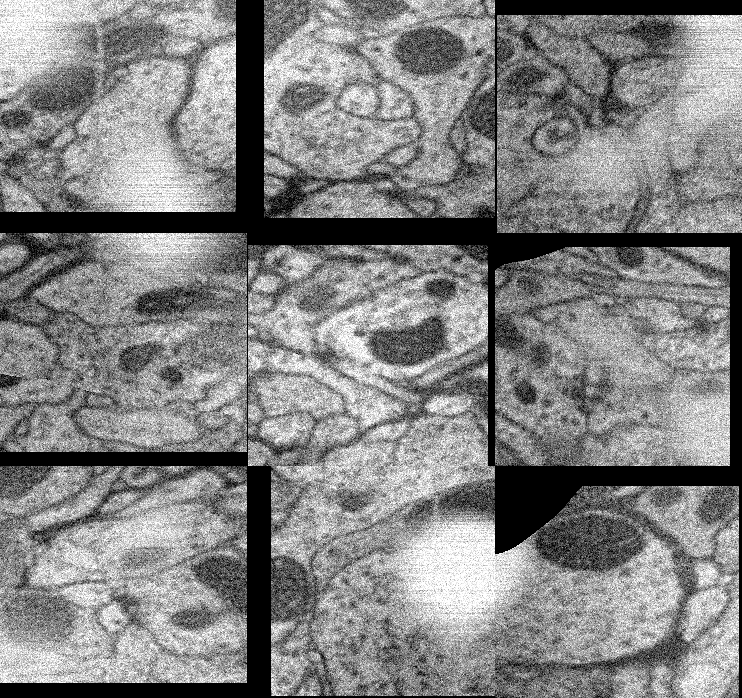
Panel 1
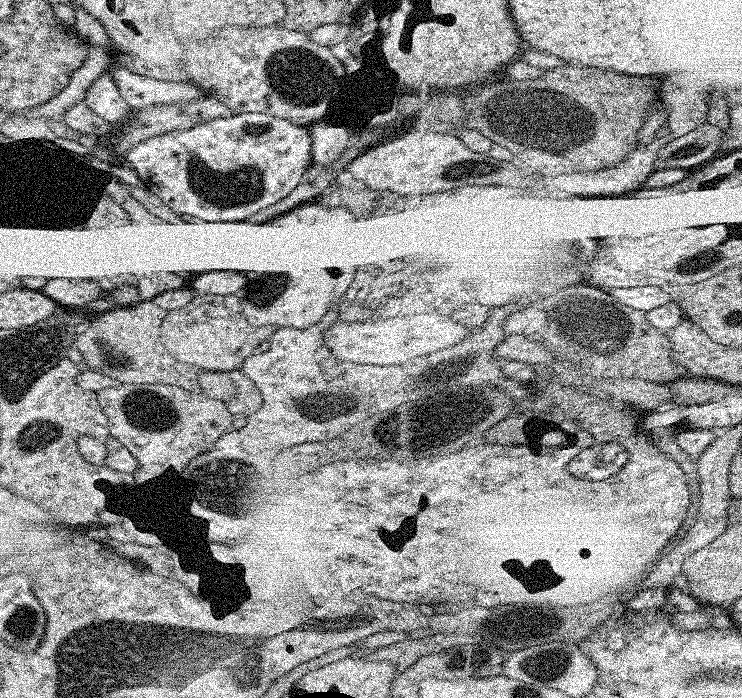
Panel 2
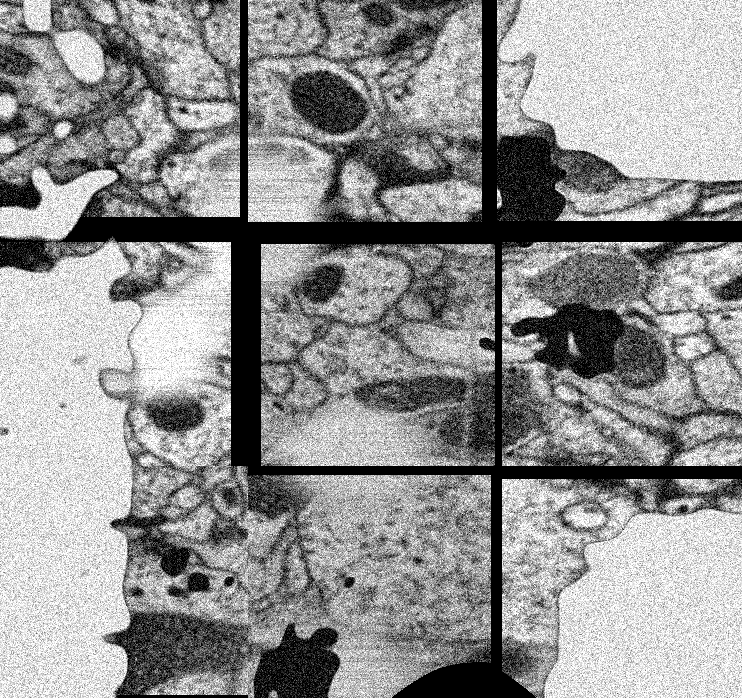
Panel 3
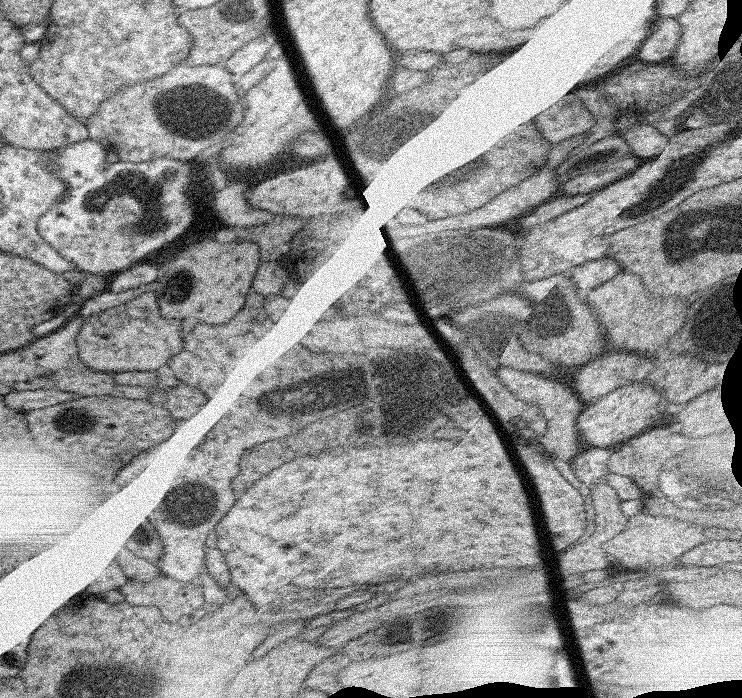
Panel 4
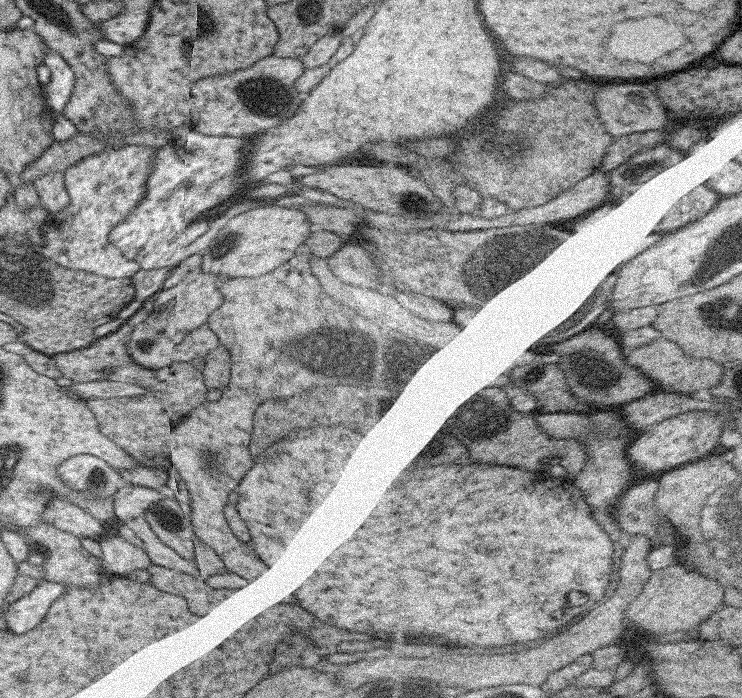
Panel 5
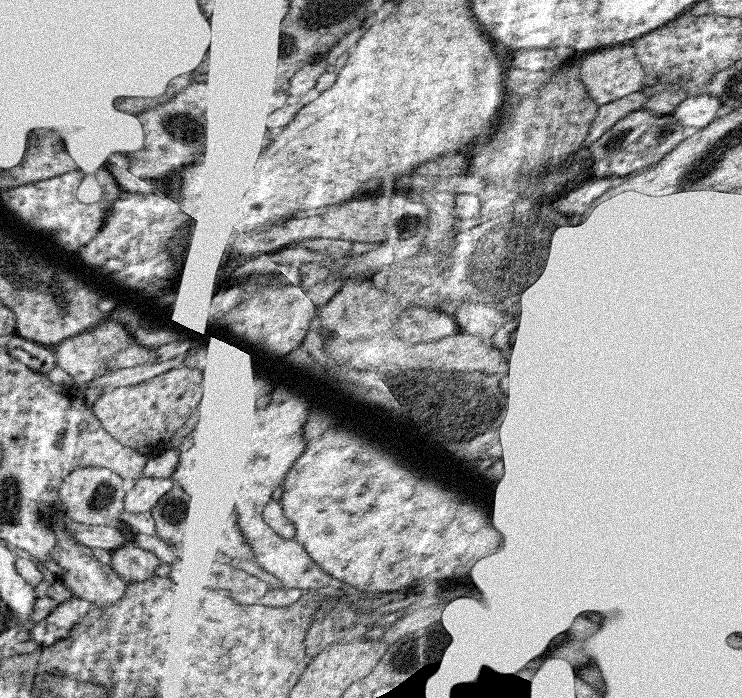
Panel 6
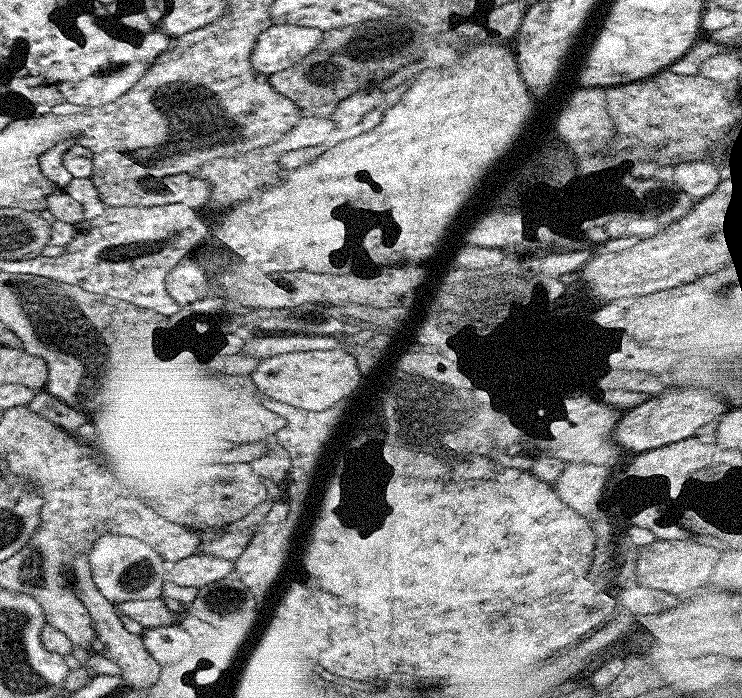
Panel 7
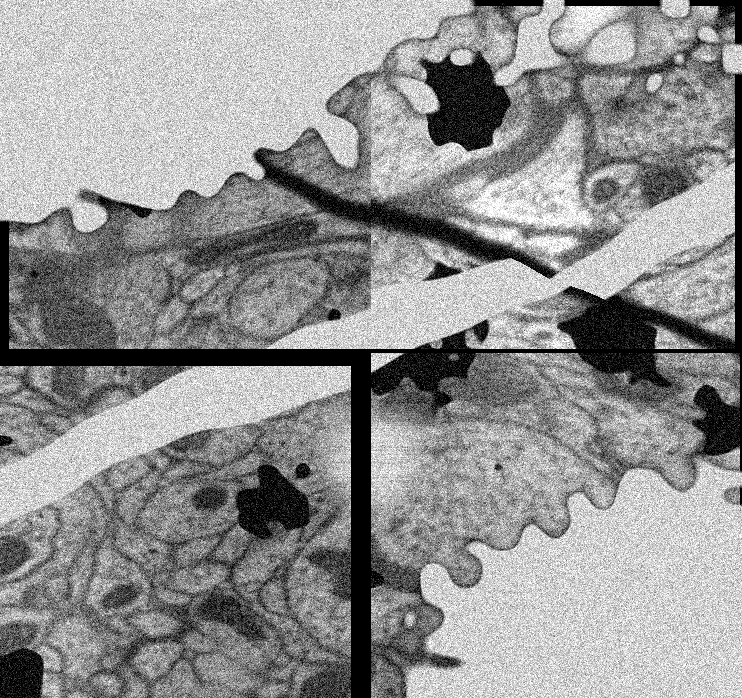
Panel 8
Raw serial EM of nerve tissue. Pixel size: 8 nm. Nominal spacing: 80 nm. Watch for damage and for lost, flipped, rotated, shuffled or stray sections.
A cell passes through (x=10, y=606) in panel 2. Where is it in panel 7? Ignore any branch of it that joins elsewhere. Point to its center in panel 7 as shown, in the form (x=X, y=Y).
(x=101, y=686)

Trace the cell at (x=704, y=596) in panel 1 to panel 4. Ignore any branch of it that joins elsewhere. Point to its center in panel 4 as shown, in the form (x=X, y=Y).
(x=662, y=47)

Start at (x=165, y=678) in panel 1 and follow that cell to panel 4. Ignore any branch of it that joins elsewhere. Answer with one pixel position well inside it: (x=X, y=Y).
(x=628, y=316)

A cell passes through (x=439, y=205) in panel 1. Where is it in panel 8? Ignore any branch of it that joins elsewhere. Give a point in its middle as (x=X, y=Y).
(x=213, y=667)

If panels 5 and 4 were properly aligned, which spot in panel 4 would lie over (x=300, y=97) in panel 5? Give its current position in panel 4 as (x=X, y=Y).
(x=231, y=105)

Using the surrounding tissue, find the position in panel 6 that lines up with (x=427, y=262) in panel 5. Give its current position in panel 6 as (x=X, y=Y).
(x=429, y=275)

